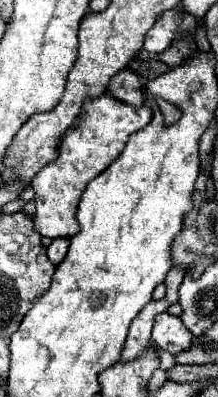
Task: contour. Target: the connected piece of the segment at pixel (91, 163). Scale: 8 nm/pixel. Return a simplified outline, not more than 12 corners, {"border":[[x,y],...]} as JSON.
{"border":[[105,90],[33,178],[35,230],[73,236],[91,178],[151,122]]}

